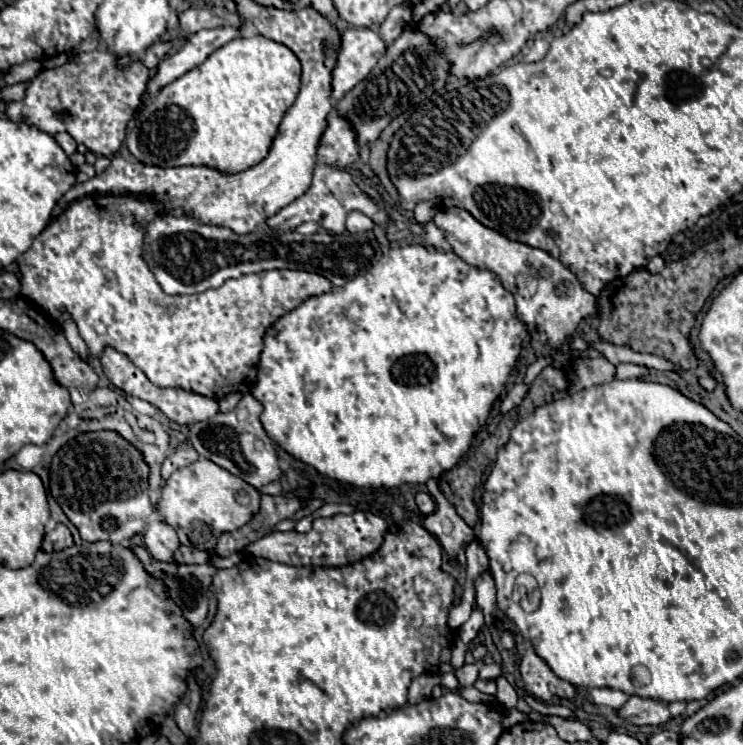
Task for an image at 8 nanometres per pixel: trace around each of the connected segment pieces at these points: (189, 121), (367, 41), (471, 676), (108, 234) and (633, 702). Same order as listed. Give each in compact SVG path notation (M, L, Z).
M262 35L238 37L198 65L164 85L130 123L126 145L140 163L156 167L206 165L244 171L260 163L284 113L300 89L300 61L282 43Z
M358 27L342 31L342 51L332 75L332 99L344 97L364 81L386 49L386 41L374 29Z
M474 663L474 665L462 665L460 669L454 671L454 675L458 677L458 681L460 681L462 687L468 687L468 685L474 685L476 683L478 671L480 671L480 667Z
M94 193L94 195L86 195L82 199L76 199L76 201L68 203L66 209L42 231L42 235L38 235L38 239L34 239L30 251L26 251L26 255L20 255L20 259L18 259L18 267L20 267L20 275L22 275L20 277L20 293L24 297L28 297L30 301L34 301L40 309L44 309L48 315L52 315L58 321L60 321L62 311L68 311L70 317L74 319L76 327L78 327L80 337L86 341L90 355L100 357L106 347L112 347L112 349L124 353L134 363L134 367L138 367L158 387L172 387L172 389L180 387L184 391L192 391L192 393L198 393L198 395L214 399L214 401L220 401L230 393L246 393L256 383L256 365L258 365L260 353L264 349L266 331L274 325L274 321L278 321L282 315L286 315L292 309L296 309L298 305L302 305L312 295L322 295L322 293L330 291L332 283L326 277L316 275L316 273L308 273L308 271L270 269L270 271L242 275L238 279L228 279L222 287L208 289L208 291L204 291L200 295L174 295L174 297L166 295L162 291L162 287L158 285L154 273L150 271L150 267L146 265L144 255L142 255L142 245L144 245L148 223L152 223L156 217L166 215L166 213L168 213L168 207L164 203L160 203L158 199L152 199L152 197L146 197L146 195L130 195L130 193L126 193L126 195L96 195Z
M630 697L618 713L632 725L662 725L672 719L666 703L644 697Z

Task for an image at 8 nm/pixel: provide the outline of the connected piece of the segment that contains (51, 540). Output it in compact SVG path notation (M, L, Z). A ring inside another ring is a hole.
M58 524L52 532L46 533L41 548L44 551L62 551L73 545L74 540L69 529L64 524Z

